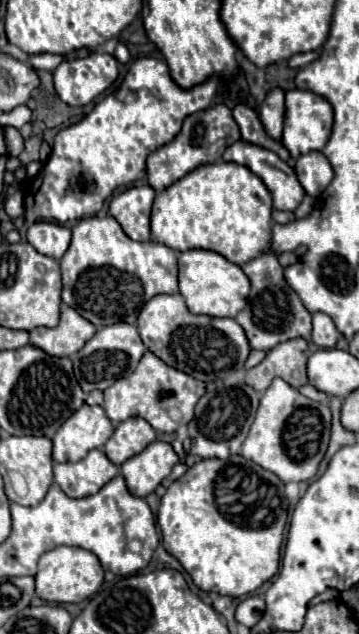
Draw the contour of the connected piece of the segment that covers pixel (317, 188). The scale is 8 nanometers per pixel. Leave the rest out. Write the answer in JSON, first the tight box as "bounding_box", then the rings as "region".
{"bounding_box":[295,152,333,196],"region":[[[309,152],[297,158],[295,172],[309,196],[319,196],[333,180],[333,168],[321,152]]]}

